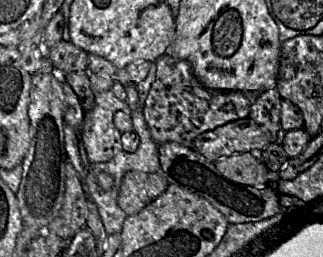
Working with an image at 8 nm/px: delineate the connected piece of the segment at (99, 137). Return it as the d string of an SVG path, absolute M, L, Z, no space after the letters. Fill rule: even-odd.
M112 90L95 95L92 110L83 115L80 130L89 163L96 164L110 161L121 152L121 132L113 122L114 114L123 111L131 115L131 108L126 102L120 101Z

